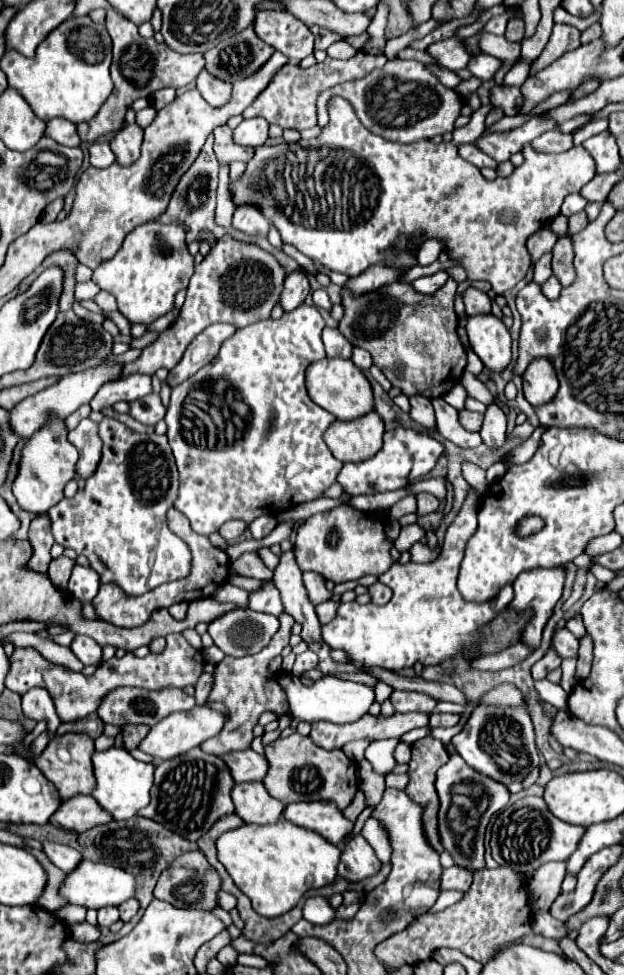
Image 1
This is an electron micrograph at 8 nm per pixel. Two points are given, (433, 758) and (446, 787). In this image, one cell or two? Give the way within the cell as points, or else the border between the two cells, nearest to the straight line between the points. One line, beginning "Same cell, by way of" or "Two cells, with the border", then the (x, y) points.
Two cells, with the border (444, 851), (444, 847), (440, 842), (439, 832), (436, 830), (439, 796), (435, 789), (435, 781), (436, 772), (449, 761), (450, 756)

